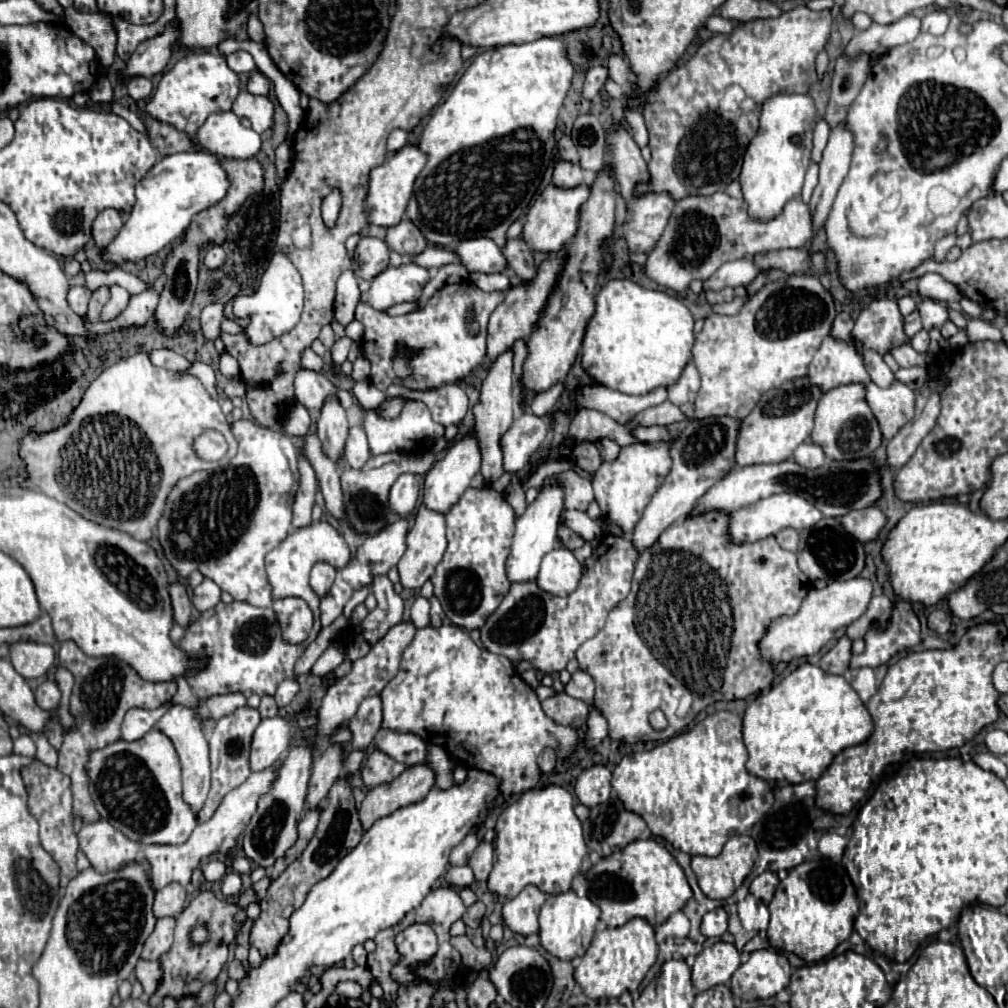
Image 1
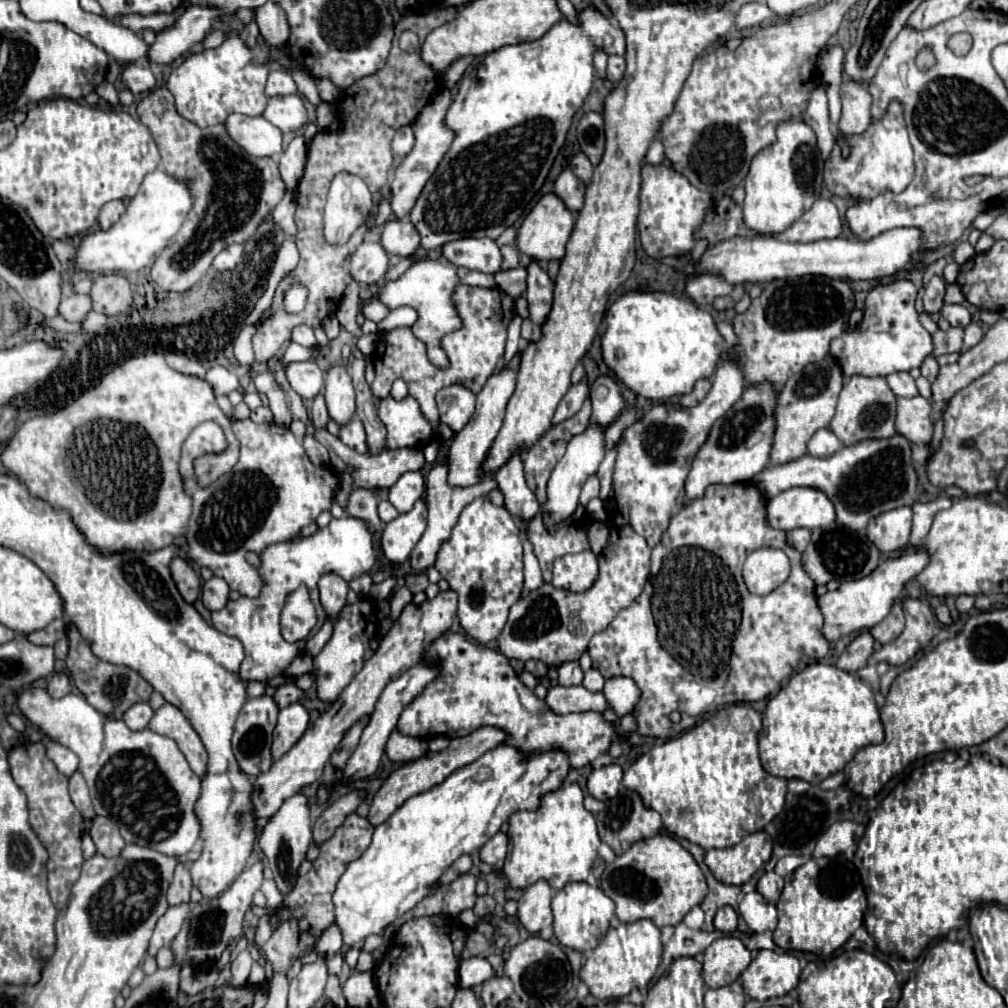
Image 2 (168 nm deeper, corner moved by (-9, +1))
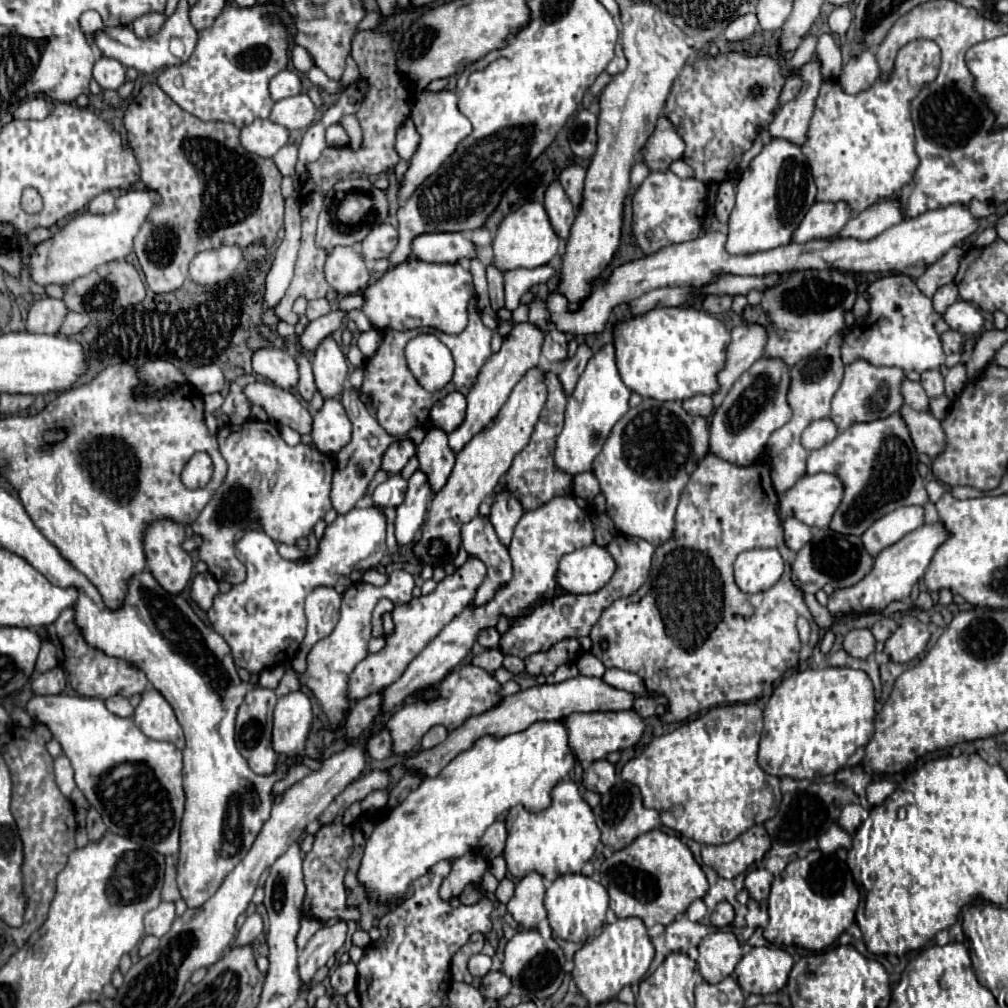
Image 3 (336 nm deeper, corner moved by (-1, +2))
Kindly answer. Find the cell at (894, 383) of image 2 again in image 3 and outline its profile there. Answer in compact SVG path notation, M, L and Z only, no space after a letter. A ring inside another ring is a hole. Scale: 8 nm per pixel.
M903 380L901 382L901 396L905 400L907 406L919 410L919 408L929 408L929 398L923 392L923 386L919 382L911 382L911 380Z

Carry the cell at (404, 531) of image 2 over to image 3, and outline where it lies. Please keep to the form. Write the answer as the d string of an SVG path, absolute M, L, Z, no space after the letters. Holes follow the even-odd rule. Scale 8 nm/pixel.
M417 470L409 478L409 488L405 494L403 504L397 508L395 518L395 538L397 544L411 544L415 540L415 534L423 526L423 518L427 516L427 502L431 500L431 490L427 484L427 478L421 470Z

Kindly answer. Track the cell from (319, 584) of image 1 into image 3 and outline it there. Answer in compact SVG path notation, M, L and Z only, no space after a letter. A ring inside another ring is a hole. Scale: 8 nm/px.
M317 586L305 600L305 616L307 616L307 636L299 648L299 656L293 660L293 670L301 678L305 672L305 660L301 660L311 646L329 636L339 620L339 604L341 596L331 586Z

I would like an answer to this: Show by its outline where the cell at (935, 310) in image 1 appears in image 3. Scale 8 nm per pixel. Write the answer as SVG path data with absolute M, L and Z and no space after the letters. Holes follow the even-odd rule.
M957 300L955 304L951 304L943 314L943 320L961 334L977 334L983 328L983 316L979 308L963 300Z

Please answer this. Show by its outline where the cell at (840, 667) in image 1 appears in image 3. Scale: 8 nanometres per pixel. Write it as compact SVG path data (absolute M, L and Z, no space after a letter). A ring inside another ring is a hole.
M851 630L843 640L843 650L853 658L867 658L875 650L875 638L871 630Z

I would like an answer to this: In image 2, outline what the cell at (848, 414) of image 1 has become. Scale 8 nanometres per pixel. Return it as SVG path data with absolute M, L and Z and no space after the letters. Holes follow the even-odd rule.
M849 377L839 395L837 413L831 421L831 431L841 439L843 445L853 445L863 439L881 439L895 435L895 411L897 397L889 389L885 377Z

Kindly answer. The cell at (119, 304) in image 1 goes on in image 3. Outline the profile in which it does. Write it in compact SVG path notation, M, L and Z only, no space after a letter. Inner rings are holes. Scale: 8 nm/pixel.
M69 312L65 322L63 322L63 326L61 326L61 334L65 334L65 336L79 334L89 324L91 324L89 316L83 316L83 314L77 314L77 312Z

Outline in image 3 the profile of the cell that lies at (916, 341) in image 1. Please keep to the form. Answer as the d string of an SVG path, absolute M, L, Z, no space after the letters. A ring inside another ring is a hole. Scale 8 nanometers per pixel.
M947 330L941 334L941 344L943 344L943 352L951 354L951 352L959 352L963 346L963 336L955 330Z

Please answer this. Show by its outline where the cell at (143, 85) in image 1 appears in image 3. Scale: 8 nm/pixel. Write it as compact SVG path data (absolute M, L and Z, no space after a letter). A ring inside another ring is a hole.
M101 56L95 62L93 78L99 82L101 88L111 88L111 90L117 90L119 86L123 86L129 80L127 72L125 72L125 66L121 62L105 58L105 56Z

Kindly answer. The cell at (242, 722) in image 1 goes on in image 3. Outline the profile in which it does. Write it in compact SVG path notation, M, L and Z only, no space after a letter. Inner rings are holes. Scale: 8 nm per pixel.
M255 686L247 692L243 704L237 710L237 722L235 722L235 744L241 756L247 760L249 768L255 774L271 774L275 770L277 754L271 748L271 722L273 722L273 708L275 708L277 696L273 690Z

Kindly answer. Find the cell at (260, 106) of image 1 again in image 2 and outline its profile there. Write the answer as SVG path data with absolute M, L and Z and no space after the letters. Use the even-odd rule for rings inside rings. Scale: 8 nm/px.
M301 95L271 97L263 117L267 121L271 121L275 127L279 127L283 133L299 131L301 127L305 127L309 123L307 109L305 109Z

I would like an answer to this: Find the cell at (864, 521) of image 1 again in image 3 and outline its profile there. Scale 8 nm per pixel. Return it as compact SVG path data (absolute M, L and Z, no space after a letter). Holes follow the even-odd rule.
M903 506L881 516L873 526L865 530L861 540L867 552L871 552L871 556L877 556L881 550L899 542L905 534L913 532L921 524L923 524L923 508Z

